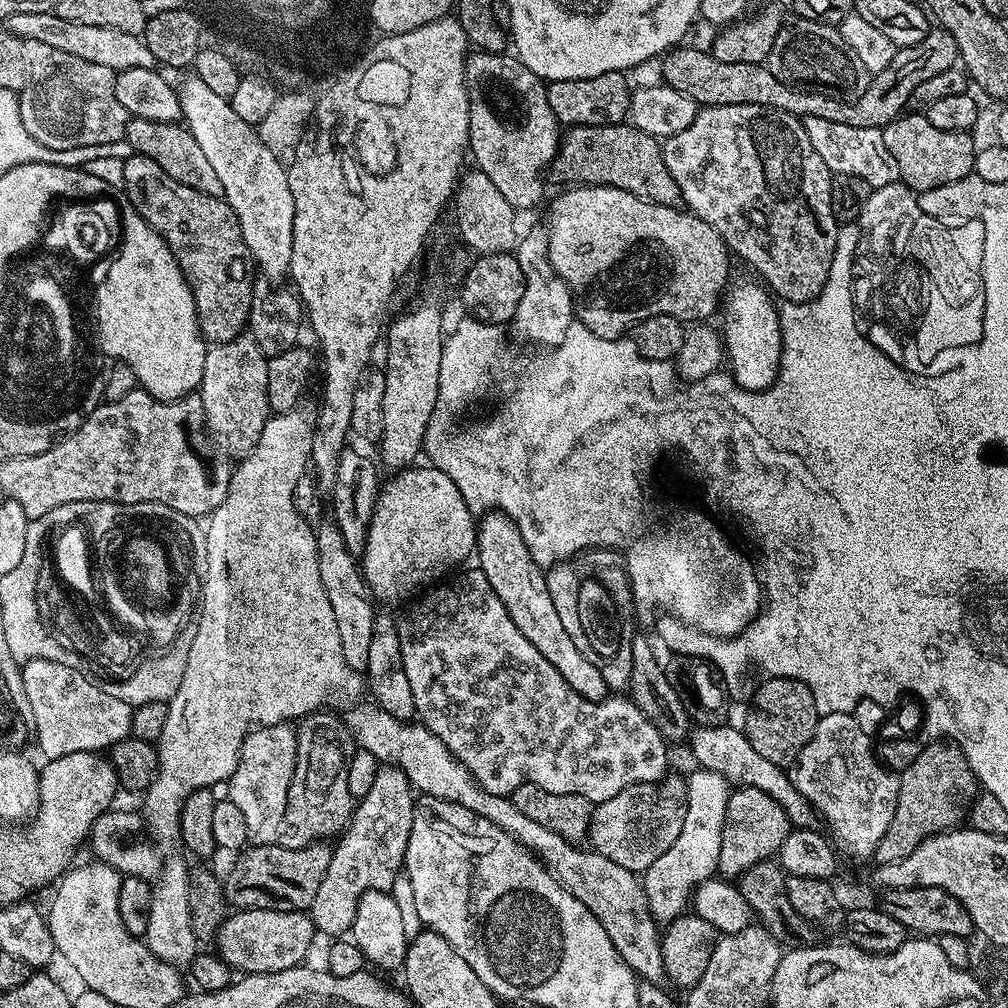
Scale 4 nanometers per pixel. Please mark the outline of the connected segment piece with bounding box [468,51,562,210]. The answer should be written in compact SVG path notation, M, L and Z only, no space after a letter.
M477 51L475 55L477 62L494 79L505 80L510 87L520 88L520 100L524 103L524 124L518 125L517 128L503 124L496 117L495 110L488 105L487 98L476 89L476 86L469 87L468 148L471 159L472 156L476 159L475 167L484 172L486 178L490 178L490 182L494 182L494 186L498 186L502 198L506 198L506 202L510 202L513 210L532 208L544 196L545 181L542 177L545 175L548 165L556 157L557 150L560 149L562 125L556 119L554 110L550 110L545 81L541 80L538 74L525 68L515 55L482 51Z

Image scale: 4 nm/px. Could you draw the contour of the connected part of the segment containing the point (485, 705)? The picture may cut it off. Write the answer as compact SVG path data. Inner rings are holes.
M479 570L463 572L456 574L461 576L453 575L451 579L444 582L449 584L441 583L425 591L419 597L421 600L398 620L398 638L402 642L402 666L406 670L407 681L410 682L413 691L415 715L419 723L431 730L438 738L442 738L446 750L450 750L450 754L454 754L454 758L458 758L458 762L462 762L462 766L466 766L466 770L470 770L474 779L490 794L511 797L512 792L518 790L518 786L533 784L542 786L542 790L550 790L550 794L578 794L595 806L614 798L614 794L626 790L631 784L654 784L663 781L664 771L668 768L670 748L659 730L644 716L639 706L620 694L609 695L607 700L587 700L577 694L568 685L566 678L562 678L562 674L558 674L558 670L554 670L554 666L550 666L550 662L546 662L546 658L528 641L526 634L518 630L514 618L510 618L506 606L502 606L502 598L498 598L490 582L486 582L486 574Z

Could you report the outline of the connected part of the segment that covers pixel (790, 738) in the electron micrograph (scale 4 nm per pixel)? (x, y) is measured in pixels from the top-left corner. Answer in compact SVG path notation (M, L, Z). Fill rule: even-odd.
M785 676L764 678L752 696L752 713L748 716L746 735L751 746L767 761L781 766L795 765L796 757L814 738L820 711L814 706L814 694L806 682L791 680Z

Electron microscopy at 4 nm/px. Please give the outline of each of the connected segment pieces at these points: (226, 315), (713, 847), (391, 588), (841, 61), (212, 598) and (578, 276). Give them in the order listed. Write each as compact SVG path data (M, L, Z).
M133 155L124 160L123 195L164 239L174 254L196 303L200 334L209 345L225 344L248 327L254 263L242 238L238 218L224 198L202 194L174 182L158 162Z
M696 770L696 773L688 780L688 788L684 792L684 821L678 838L674 838L674 846L654 862L642 873L642 883L646 902L650 906L652 916L661 925L667 926L674 918L685 915L689 911L690 901L696 888L707 880L713 879L718 872L718 854L722 850L722 830L726 822L726 810L728 809L728 797L730 795L730 783L722 774Z
M420 467L397 471L393 475L396 477L385 479L376 493L368 541L364 543L362 571L377 601L396 604L411 592L419 593L459 569L459 564L477 551L478 520L466 506L462 490L442 470Z
M793 15L785 19L784 25L778 30L778 38L774 38L774 46L768 55L766 66L778 82L802 92L817 92L826 94L829 100L841 100L842 102L854 102L866 94L866 86L870 79L870 74L866 70L866 65L858 59L858 54L846 46L842 39L839 27L822 22L810 22L810 18L802 18Z
M300 411L269 415L252 451L235 465L226 498L206 520L199 619L191 633L193 644L180 684L167 701L165 728L158 741L160 765L152 785L143 793L143 819L150 832L164 840L179 833L182 806L192 792L232 779L244 740L253 728L296 722L331 705L328 703L335 696L366 692L365 677L351 668L342 654L338 622L334 622L334 610L326 598L322 574L318 574L313 525L295 509L295 486L312 459L314 423L309 413Z
M599 186L569 187L553 202L548 216L548 261L568 283L578 305L579 323L585 324L594 334L615 340L623 337L629 326L651 316L704 322L710 318L707 316L715 312L717 315L730 284L730 249L710 222L702 222L702 218L679 207L667 208L638 198L626 190Z

